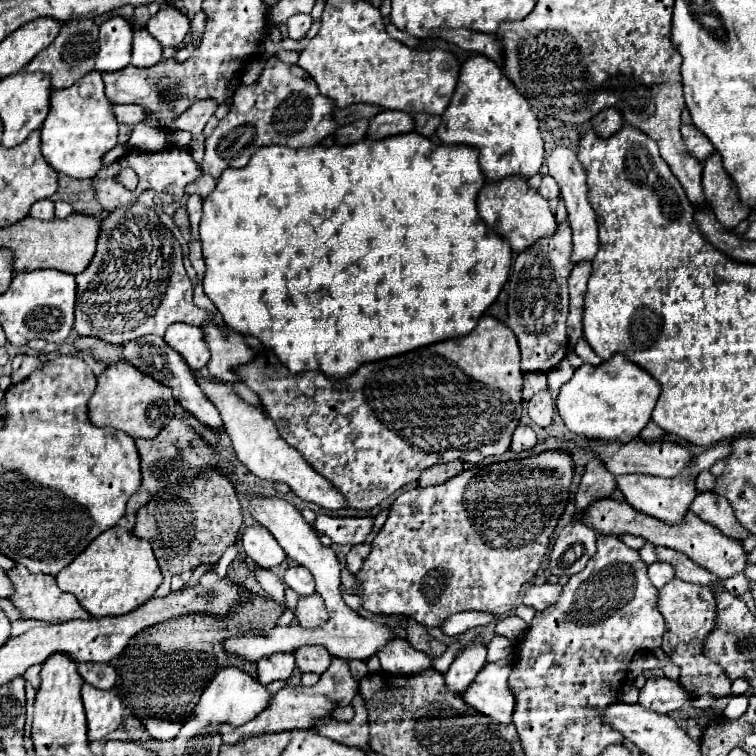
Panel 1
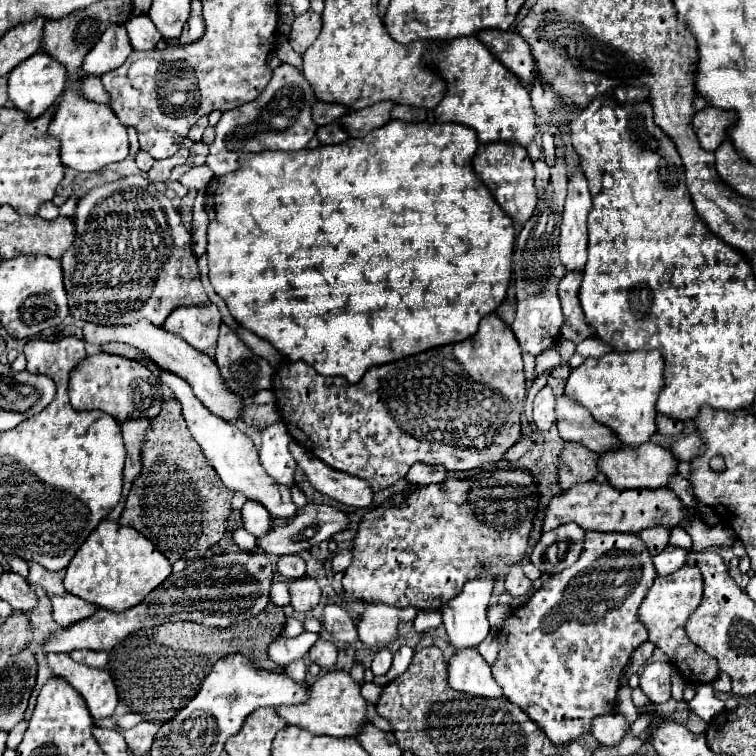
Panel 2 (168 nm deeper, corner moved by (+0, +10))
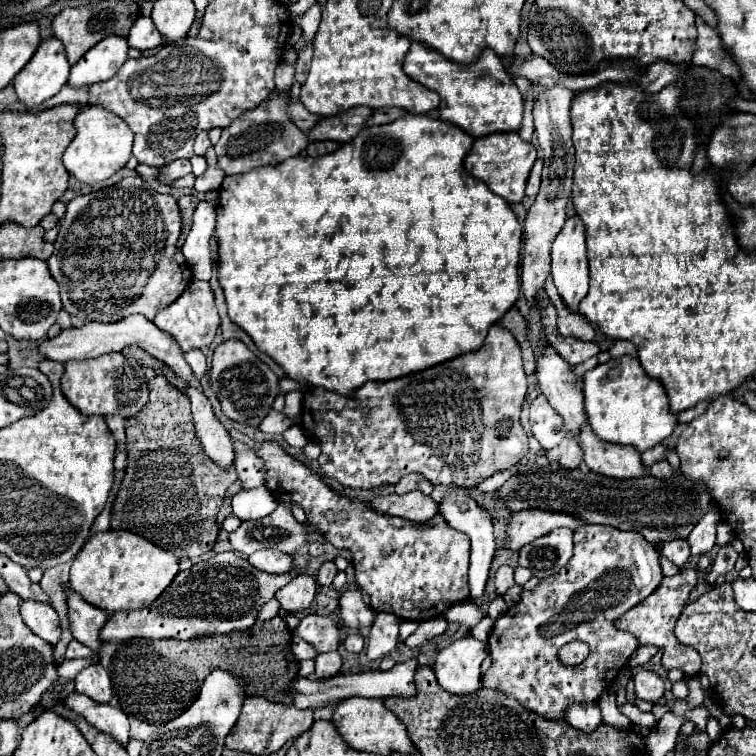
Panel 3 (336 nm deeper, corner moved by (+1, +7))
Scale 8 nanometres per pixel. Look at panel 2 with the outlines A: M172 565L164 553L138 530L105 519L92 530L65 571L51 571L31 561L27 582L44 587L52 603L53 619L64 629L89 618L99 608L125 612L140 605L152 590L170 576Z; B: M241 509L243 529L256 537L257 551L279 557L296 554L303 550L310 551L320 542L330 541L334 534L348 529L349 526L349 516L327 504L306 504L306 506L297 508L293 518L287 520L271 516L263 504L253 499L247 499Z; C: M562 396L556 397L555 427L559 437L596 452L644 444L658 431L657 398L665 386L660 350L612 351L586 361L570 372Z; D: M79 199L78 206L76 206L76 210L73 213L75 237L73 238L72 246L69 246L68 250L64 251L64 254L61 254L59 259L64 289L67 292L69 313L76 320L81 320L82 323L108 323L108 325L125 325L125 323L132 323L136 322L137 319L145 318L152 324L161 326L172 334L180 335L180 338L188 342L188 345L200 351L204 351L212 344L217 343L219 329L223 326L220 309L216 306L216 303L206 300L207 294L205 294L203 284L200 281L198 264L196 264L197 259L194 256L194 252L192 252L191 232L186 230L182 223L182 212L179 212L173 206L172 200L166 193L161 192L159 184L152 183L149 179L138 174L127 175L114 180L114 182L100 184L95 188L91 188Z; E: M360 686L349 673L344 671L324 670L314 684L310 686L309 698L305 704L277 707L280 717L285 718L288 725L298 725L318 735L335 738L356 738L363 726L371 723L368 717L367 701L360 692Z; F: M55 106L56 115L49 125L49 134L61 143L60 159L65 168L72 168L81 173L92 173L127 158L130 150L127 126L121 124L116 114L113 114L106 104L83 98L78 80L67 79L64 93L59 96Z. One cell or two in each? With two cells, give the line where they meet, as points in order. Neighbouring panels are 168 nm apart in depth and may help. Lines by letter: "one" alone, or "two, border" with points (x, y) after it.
A: two, border (65, 571), (62, 580), (63, 585), (75, 595), (95, 603), (99, 607)
B: two, border (271, 516), (268, 531), (256, 537)
C: two, border (563, 393), (572, 400), (581, 403), (597, 421), (601, 422), (623, 444)
D: two, border (205, 301), (179, 305), (163, 320), (161, 326)
E: one
F: one

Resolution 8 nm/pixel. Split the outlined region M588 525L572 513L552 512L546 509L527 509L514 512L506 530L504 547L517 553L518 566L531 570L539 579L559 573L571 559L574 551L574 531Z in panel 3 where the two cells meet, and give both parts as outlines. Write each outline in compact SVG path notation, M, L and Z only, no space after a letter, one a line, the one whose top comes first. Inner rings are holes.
M546 509L514 512L506 530L504 547L518 553L522 547L537 540L538 537L547 535L553 529L565 527L576 531L585 525L588 525L586 521L572 516L572 513L552 512Z
M559 527L522 547L517 553L518 566L531 570L539 579L559 573L574 551L574 531Z

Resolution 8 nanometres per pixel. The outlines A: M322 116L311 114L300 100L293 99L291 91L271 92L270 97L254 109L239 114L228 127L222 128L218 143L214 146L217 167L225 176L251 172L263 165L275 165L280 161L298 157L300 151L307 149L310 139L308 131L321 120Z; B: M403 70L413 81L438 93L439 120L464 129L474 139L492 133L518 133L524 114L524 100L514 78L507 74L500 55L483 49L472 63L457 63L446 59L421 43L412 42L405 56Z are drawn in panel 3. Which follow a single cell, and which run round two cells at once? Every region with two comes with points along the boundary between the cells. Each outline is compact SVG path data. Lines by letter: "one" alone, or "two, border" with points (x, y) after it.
A: two, border (295, 100), (288, 107), (288, 114), (300, 128), (307, 132)
B: one

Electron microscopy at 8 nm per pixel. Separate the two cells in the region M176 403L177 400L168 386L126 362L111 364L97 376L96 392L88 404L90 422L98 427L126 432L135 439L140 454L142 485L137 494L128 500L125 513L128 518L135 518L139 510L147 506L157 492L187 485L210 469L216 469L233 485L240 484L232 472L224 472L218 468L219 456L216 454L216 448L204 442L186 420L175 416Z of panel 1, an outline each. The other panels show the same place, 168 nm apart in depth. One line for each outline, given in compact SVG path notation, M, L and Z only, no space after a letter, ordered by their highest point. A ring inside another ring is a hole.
M119 361L97 376L96 392L89 400L90 422L98 427L109 427L126 432L134 439L153 439L175 418L177 400L173 392L131 364Z
M176 416L163 428L160 435L153 439L135 439L138 453L141 461L142 485L137 494L131 496L128 500L125 516L135 518L139 510L147 506L152 496L165 489L187 485L189 482L196 481L210 469L216 469L235 486L238 486L239 480L235 478L232 472L224 472L218 468L219 456L216 454L216 448L204 442L198 432L181 417Z

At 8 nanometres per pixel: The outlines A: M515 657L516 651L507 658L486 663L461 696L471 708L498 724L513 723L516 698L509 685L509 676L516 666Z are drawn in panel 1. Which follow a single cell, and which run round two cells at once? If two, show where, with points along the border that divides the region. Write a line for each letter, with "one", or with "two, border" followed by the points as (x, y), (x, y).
A: one

